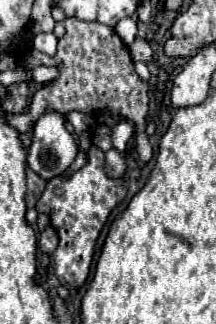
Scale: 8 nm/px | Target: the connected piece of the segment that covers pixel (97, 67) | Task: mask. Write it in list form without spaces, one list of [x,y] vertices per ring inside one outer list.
[[[68,17],[64,21],[66,35],[58,41],[58,53],[54,57],[46,57],[40,51],[30,51],[22,59],[26,61],[26,67],[32,69],[34,65],[60,65],[60,75],[54,79],[54,83],[40,87],[32,97],[30,105],[24,113],[16,115],[16,129],[20,133],[30,133],[34,127],[34,121],[42,113],[56,111],[56,113],[70,113],[70,111],[82,111],[92,113],[96,109],[106,109],[114,115],[120,115],[134,123],[134,127],[144,129],[146,125],[146,113],[148,113],[148,83],[144,83],[136,71],[134,61],[128,53],[128,47],[124,41],[116,35],[112,27],[106,27],[102,23],[84,23],[80,19]]]

